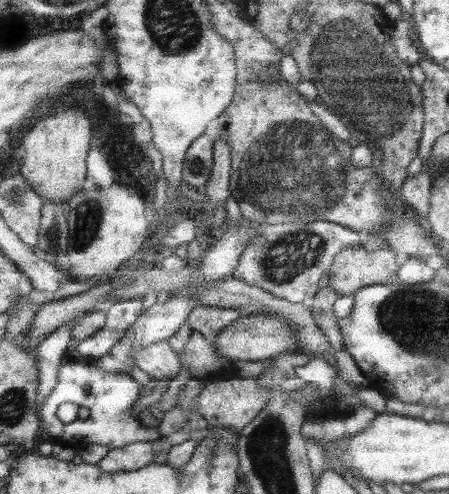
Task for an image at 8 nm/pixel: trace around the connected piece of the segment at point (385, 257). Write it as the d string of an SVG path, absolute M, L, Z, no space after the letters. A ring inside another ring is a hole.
M361 246L341 249L333 258L327 272L329 272L329 285L335 295L339 297L352 297L352 295L365 286L384 285L390 274L396 272L398 263L396 256L388 246L377 247L373 251L366 251Z

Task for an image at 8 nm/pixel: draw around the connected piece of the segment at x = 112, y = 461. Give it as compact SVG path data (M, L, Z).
M134 442L119 448L108 449L105 456L95 465L105 474L137 470L151 464L153 452L151 443Z

